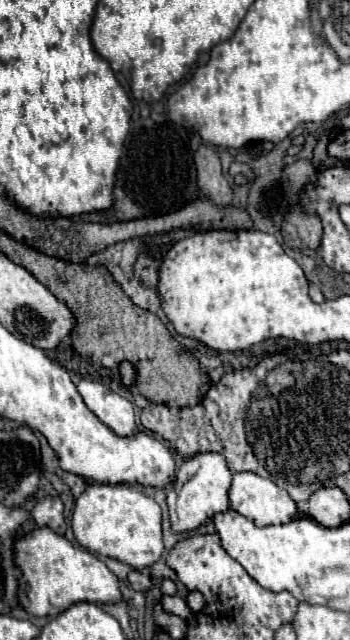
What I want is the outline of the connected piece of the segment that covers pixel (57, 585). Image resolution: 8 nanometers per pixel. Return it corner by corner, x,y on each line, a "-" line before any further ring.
36,528
16,540
16,556
22,568
18,600
24,610
34,616
56,618
76,602
118,604
122,600
118,576
94,554
84,548
74,548
64,536
58,536
50,528

